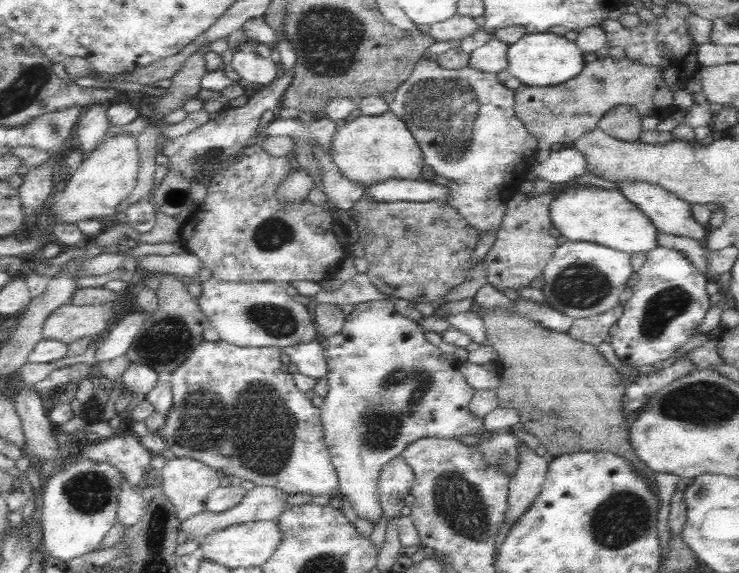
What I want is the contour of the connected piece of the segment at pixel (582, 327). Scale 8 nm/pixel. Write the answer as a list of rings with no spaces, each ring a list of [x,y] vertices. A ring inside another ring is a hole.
[[[618,305],[605,313],[588,318],[573,319],[566,333],[580,342],[599,345],[601,342],[604,342],[604,338],[608,338],[608,332],[616,324],[618,318],[622,316],[622,310],[623,307]]]

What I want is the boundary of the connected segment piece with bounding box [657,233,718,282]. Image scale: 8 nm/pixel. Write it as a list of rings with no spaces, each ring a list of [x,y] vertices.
[[[658,233],[657,237],[658,245],[682,253],[682,255],[688,259],[688,262],[692,263],[694,268],[706,277],[706,281],[712,282],[718,280],[718,277],[714,278],[714,275],[710,274],[711,271],[708,268],[706,257],[707,248],[705,246],[697,244],[690,238],[681,238],[676,235]]]

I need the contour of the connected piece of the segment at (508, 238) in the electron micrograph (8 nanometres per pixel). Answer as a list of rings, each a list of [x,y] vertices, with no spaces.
[[[517,190],[508,198],[496,242],[485,256],[488,283],[495,289],[518,290],[522,286],[529,286],[531,280],[543,273],[552,254],[559,248],[556,237],[550,235],[553,226],[550,207],[553,199],[554,196],[547,192],[530,197]]]

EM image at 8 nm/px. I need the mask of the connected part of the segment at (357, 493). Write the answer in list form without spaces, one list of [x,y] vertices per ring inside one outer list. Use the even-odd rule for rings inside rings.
[[[373,300],[366,301],[355,306],[355,310],[345,318],[343,329],[334,336],[323,339],[319,337],[319,342],[325,351],[325,359],[327,360],[327,376],[326,380],[329,386],[328,394],[323,398],[321,406],[321,421],[323,431],[325,432],[325,443],[329,451],[332,465],[335,467],[340,482],[340,495],[342,500],[346,500],[351,505],[354,514],[358,519],[364,519],[375,526],[383,516],[383,509],[380,503],[380,494],[378,491],[379,475],[382,468],[388,463],[403,455],[404,450],[414,442],[422,440],[422,438],[446,438],[458,439],[466,436],[483,436],[484,419],[475,418],[470,412],[469,404],[472,400],[475,388],[469,385],[465,376],[458,368],[452,353],[446,353],[438,349],[434,344],[427,341],[424,337],[424,330],[421,325],[404,316],[397,311],[392,301]]]

